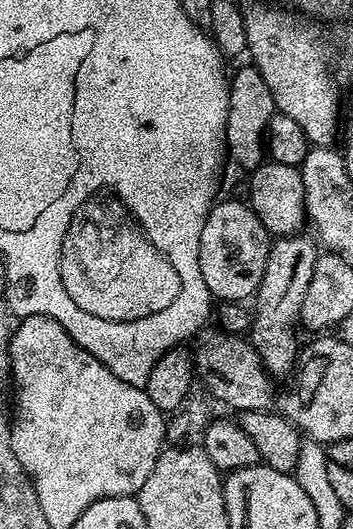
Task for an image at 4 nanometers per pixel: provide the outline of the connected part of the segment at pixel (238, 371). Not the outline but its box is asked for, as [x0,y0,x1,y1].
[192,331,275,411]

